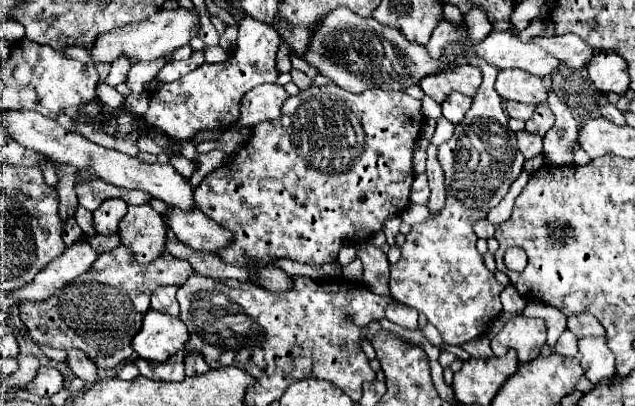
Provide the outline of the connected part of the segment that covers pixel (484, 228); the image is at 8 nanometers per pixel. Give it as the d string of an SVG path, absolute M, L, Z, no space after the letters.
M482 218L482 220L474 222L474 232L476 232L476 236L478 236L478 238L488 240L488 238L492 238L492 236L494 236L494 226L492 226L486 218Z

